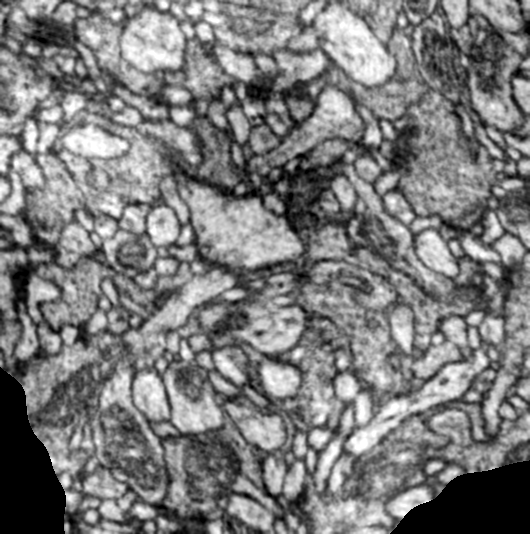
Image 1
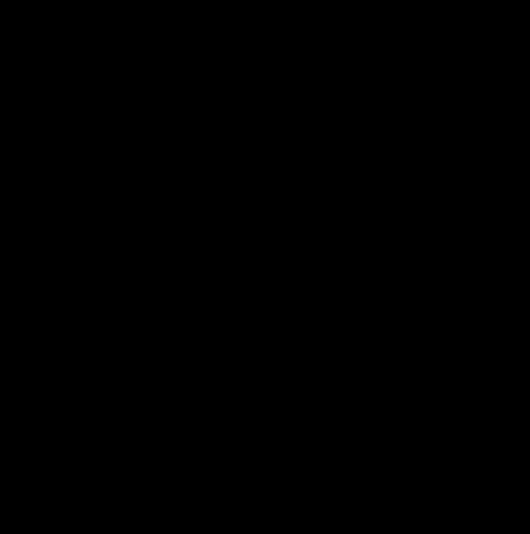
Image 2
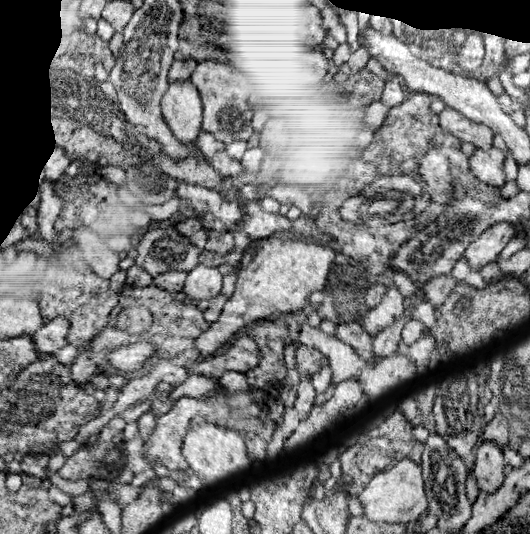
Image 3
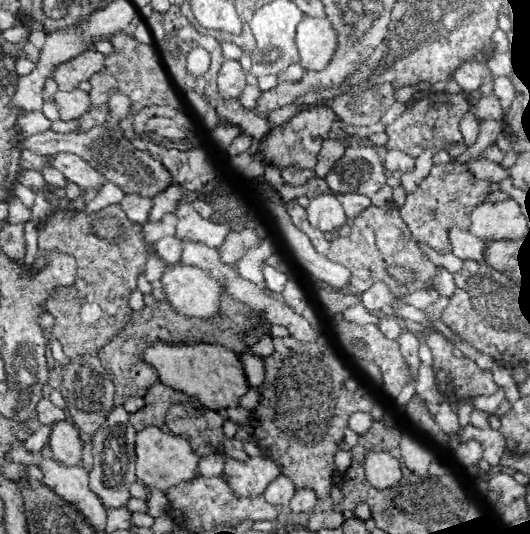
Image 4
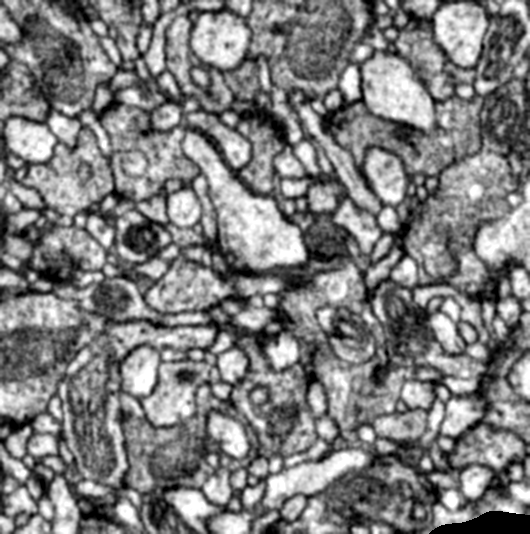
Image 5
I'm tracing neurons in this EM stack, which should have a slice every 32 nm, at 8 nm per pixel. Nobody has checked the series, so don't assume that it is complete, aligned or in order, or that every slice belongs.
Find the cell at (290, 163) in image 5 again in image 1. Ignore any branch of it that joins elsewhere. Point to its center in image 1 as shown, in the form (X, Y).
(261, 141)

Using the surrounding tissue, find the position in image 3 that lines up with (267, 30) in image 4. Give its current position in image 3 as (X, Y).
(231, 93)

